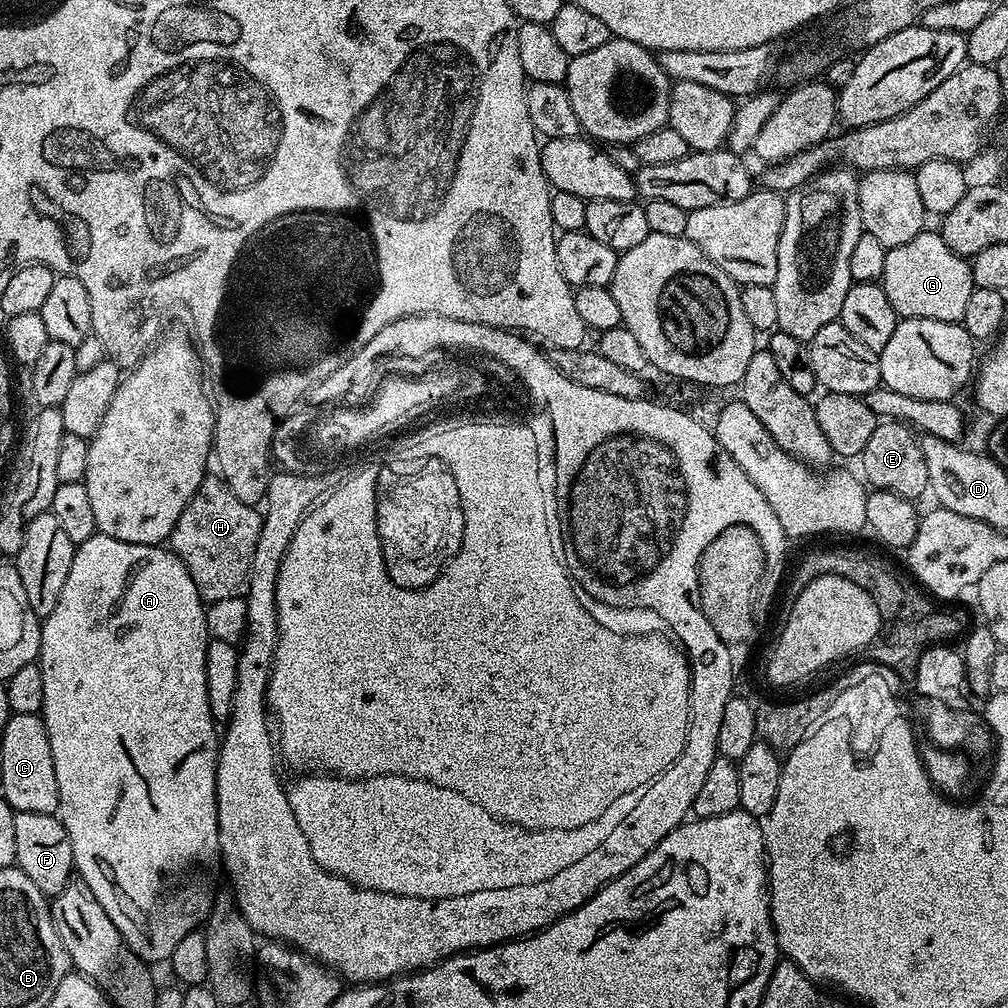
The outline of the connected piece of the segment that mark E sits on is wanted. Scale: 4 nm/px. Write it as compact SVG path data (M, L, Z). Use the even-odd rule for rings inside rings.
M885 419L877 423L876 429L858 460L859 463L864 463L863 479L869 485L872 483L873 489L893 492L913 502L919 501L918 498L923 492L929 491L926 458L920 449L917 433L909 425L899 420Z

